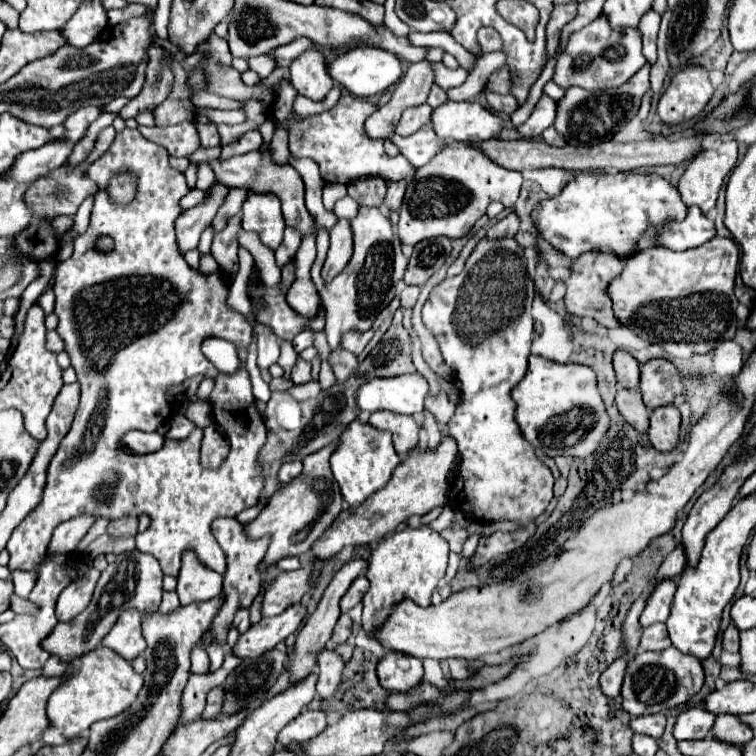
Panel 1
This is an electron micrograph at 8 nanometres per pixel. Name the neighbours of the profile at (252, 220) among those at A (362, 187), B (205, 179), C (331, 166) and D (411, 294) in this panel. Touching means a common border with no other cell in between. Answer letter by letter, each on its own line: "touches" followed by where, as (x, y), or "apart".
A: apart
B: apart
C: apart
D: apart

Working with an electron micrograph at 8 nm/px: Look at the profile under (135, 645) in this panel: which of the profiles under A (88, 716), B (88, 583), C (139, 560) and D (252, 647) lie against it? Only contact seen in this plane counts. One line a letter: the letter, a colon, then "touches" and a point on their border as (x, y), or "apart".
A: touches (116, 652)
B: apart
C: touches (118, 617)
D: apart

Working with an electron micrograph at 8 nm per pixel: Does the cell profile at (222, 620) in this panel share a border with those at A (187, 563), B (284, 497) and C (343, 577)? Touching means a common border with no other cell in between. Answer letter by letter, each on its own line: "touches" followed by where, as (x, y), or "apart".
A: touches (222, 583)
B: touches (256, 539)
C: apart

